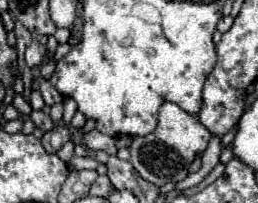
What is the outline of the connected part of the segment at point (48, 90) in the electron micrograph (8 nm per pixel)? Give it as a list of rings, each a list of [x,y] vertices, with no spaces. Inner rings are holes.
[[[44,79],[42,83],[40,83],[40,95],[42,95],[42,99],[44,99],[44,103],[46,105],[54,105],[54,103],[62,103],[62,95],[50,85],[50,81],[48,79]]]

